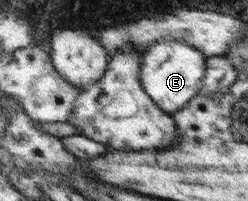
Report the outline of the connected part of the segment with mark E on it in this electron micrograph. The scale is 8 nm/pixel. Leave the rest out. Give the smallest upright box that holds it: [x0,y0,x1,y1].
[141,39,207,114]

